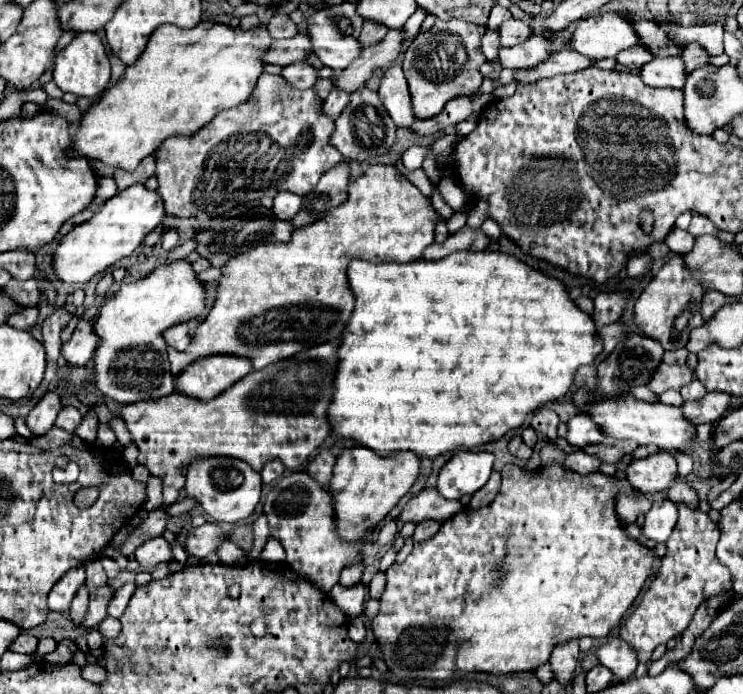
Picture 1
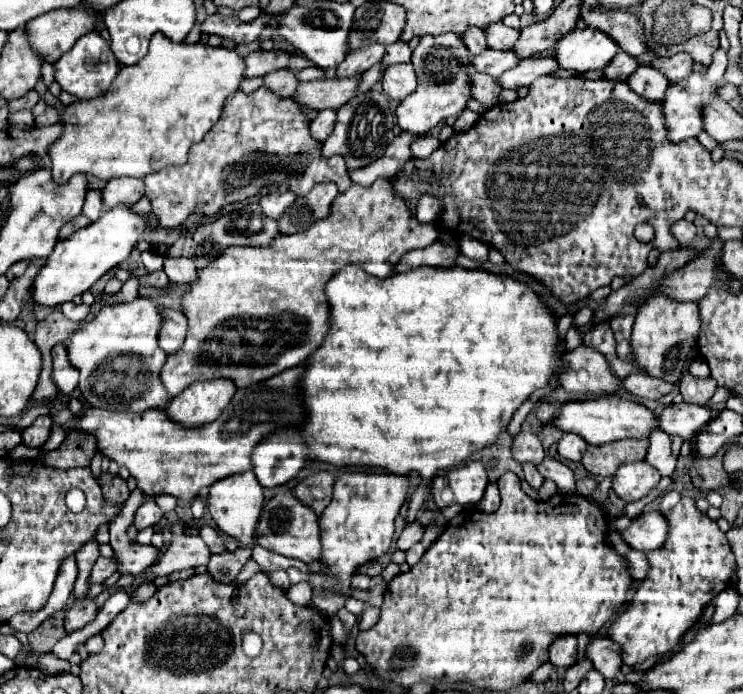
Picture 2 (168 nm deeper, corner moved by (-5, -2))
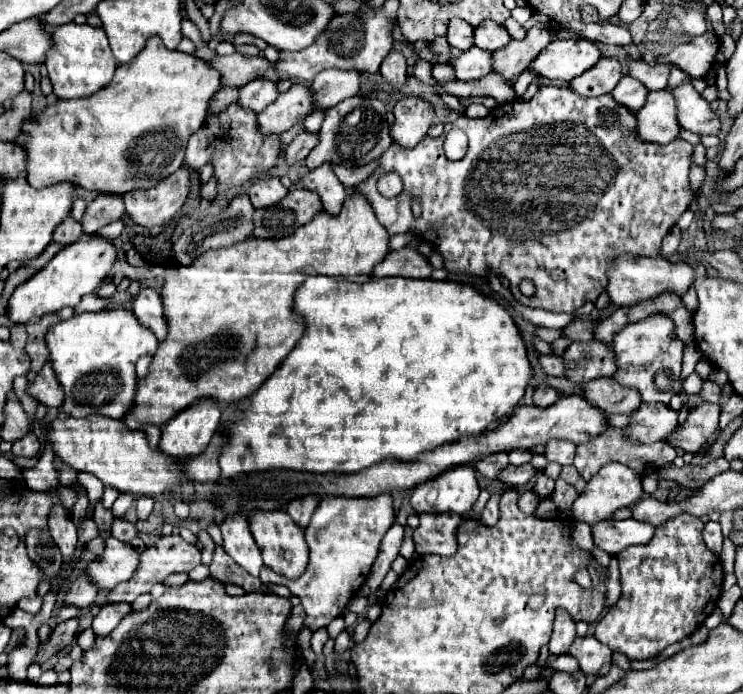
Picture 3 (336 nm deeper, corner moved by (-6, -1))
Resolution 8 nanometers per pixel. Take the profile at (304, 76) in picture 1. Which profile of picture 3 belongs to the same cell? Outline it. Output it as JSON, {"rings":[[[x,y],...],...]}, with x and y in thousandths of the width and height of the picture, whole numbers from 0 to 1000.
{"rings":[[[346,111],[341,117],[335,117],[335,122],[330,122],[322,134],[322,148],[341,157],[341,160],[354,160],[362,148],[367,148],[373,143],[373,120],[370,117],[362,117],[362,114],[354,114],[354,111]]]}

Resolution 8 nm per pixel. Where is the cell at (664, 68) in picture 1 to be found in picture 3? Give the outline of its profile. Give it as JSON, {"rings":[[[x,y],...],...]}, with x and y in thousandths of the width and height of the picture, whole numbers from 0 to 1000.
{"rings":[[[838,108],[838,114],[822,131],[822,137],[825,137],[825,143],[830,143],[830,148],[838,148],[841,154],[847,154],[852,160],[860,160],[868,151],[868,143],[871,143],[873,131],[863,117],[852,114],[849,108]]]}

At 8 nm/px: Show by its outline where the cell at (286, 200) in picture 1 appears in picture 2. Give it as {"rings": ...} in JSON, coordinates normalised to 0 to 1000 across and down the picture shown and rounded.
{"rings":[[[385,274],[385,277],[366,277],[366,280],[350,285],[350,297],[353,297],[353,305],[361,314],[371,317],[371,314],[377,314],[382,308],[385,300],[390,300],[396,294],[396,288],[398,288],[398,280],[390,277],[390,274]]]}

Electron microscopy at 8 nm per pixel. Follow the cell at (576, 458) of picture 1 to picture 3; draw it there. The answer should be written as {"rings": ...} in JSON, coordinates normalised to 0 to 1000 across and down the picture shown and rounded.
{"rings":[[[707,667],[707,670],[699,670],[699,673],[693,673],[693,670],[680,673],[674,679],[672,690],[682,699],[707,699],[720,684],[723,684],[723,676],[715,667]]]}

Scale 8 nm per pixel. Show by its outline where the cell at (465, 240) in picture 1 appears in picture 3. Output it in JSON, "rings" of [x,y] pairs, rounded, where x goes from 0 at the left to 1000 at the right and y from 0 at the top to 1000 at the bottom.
{"rings":[[[545,356],[537,362],[526,362],[505,388],[502,399],[524,399],[524,396],[540,396],[540,399],[580,399],[583,385],[575,370],[569,370],[564,362]]]}

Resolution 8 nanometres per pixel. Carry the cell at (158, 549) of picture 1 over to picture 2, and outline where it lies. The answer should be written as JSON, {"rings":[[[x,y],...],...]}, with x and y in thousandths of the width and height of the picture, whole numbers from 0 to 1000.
{"rings":[[[183,703],[175,710],[166,732],[148,755],[148,787],[153,793],[153,804],[159,810],[159,827],[191,827],[199,821],[213,801],[213,793],[207,787],[191,787],[175,778],[171,772],[171,762],[179,755],[183,735],[198,715]]]}

